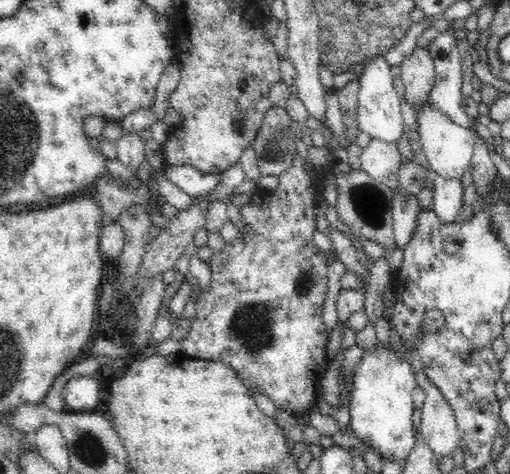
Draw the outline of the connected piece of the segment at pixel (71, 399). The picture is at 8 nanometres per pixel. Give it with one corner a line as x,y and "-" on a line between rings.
100,371
88,376
71,377
64,386
64,410
86,413
95,410
99,404
101,390

